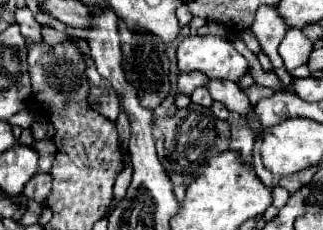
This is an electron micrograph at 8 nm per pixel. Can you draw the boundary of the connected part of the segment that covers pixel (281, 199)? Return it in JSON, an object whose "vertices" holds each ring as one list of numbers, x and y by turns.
{"vertices":[[280,186,273,188,273,206,280,210,288,202,290,193]]}

